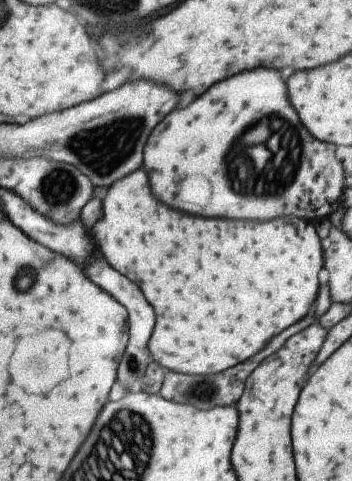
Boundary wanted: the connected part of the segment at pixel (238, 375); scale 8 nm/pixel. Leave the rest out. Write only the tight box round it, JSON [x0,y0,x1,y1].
[158,309,314,410]

